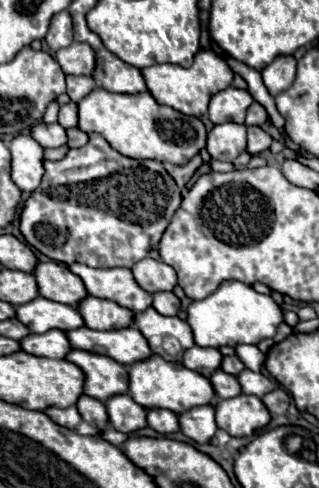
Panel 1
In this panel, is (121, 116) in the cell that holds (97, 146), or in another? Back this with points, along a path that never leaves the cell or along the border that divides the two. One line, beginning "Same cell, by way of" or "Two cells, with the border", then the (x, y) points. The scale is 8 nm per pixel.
Two cells, with the border (88, 133), (97, 132), (101, 134), (114, 150), (128, 158), (138, 160), (152, 159), (163, 163)

